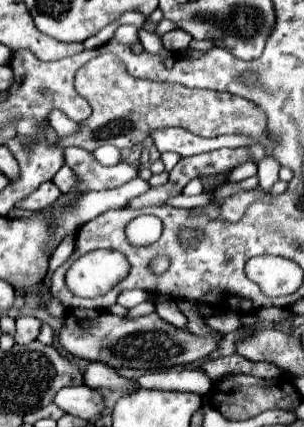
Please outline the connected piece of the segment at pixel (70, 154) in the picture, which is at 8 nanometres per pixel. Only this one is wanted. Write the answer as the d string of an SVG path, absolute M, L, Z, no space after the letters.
M67 147L65 161L79 177L79 185L75 191L115 189L135 179L139 173L137 165L131 165L131 163L119 163L113 167L105 167L89 151L81 147Z

